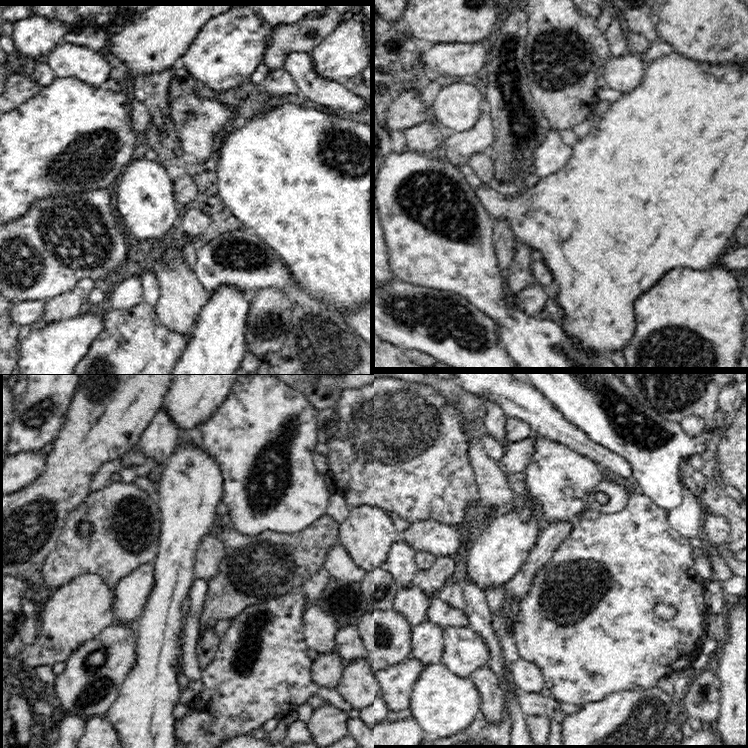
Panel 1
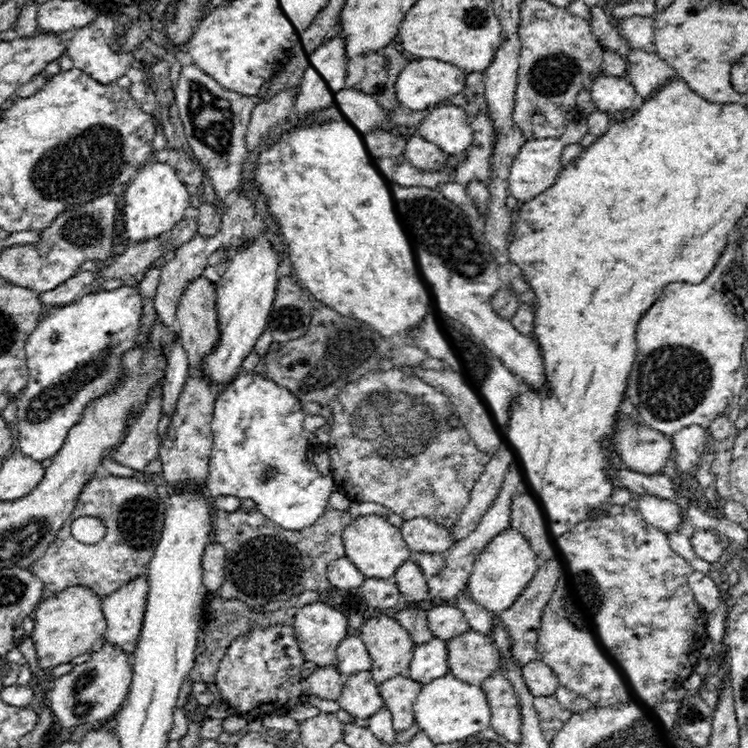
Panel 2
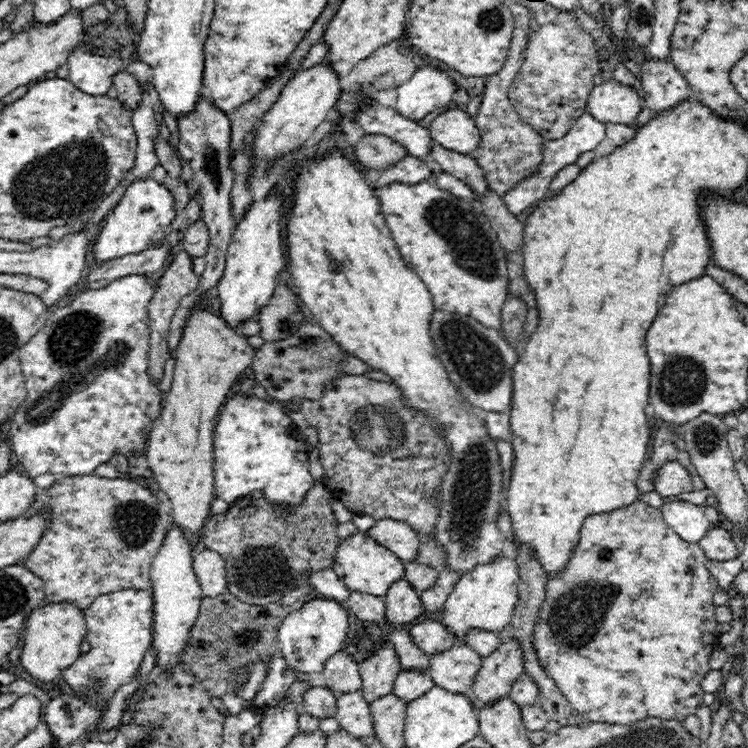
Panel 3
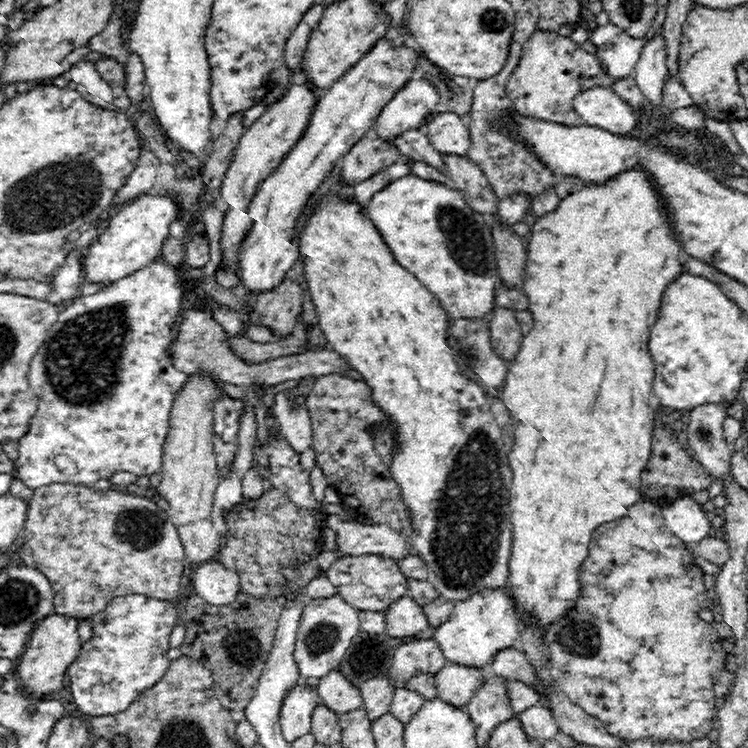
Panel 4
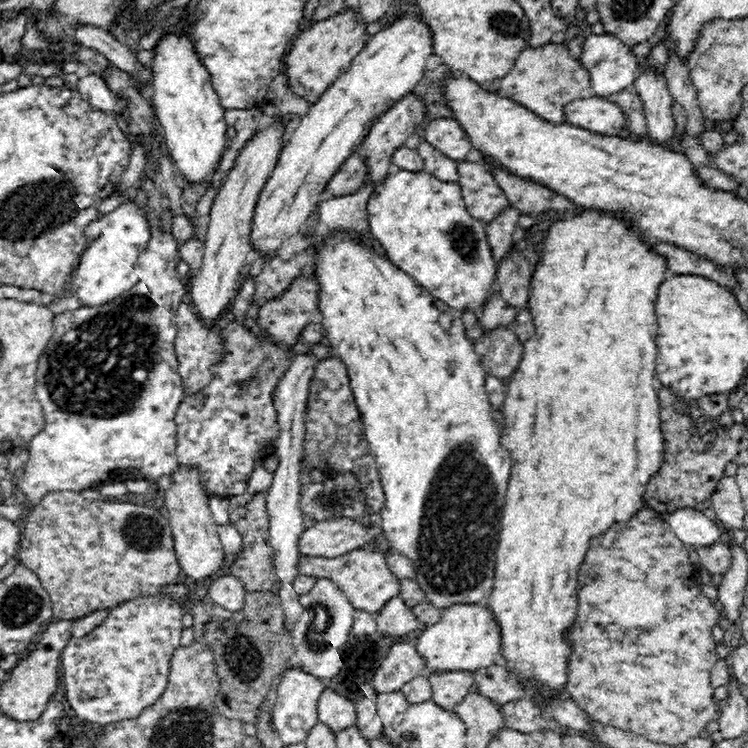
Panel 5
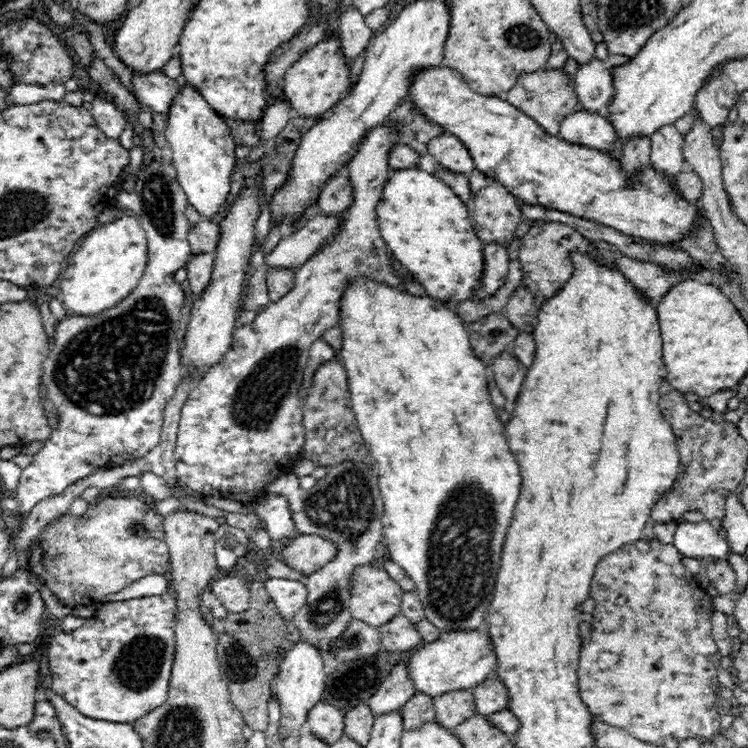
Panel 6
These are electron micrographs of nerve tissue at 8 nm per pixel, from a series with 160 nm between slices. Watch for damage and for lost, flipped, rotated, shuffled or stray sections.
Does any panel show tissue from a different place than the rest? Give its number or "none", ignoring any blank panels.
none

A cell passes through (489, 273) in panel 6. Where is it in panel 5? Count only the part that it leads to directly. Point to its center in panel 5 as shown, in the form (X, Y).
(500, 232)

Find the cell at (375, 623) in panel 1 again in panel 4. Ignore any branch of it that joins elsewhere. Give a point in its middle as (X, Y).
(378, 693)

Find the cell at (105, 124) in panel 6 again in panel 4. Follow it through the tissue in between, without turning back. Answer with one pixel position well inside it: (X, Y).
(84, 77)

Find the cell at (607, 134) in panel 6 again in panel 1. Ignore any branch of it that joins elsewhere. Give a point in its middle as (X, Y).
(624, 73)

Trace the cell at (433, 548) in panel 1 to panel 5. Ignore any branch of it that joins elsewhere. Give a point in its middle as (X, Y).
(329, 538)

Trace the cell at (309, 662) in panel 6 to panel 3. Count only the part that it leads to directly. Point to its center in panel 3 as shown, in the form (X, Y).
(280, 724)

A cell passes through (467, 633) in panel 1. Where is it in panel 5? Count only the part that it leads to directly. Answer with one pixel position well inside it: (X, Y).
(447, 688)

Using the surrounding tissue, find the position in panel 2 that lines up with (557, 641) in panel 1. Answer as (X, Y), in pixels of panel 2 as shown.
(573, 637)

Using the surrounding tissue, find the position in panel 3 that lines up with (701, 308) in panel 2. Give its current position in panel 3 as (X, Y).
(704, 306)

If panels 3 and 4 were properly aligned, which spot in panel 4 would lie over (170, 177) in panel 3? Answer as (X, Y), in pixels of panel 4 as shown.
(174, 181)

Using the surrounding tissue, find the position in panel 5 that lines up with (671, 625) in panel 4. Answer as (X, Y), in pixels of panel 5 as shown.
(663, 615)

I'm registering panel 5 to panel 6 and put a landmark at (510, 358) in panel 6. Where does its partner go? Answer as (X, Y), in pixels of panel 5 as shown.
(506, 352)

